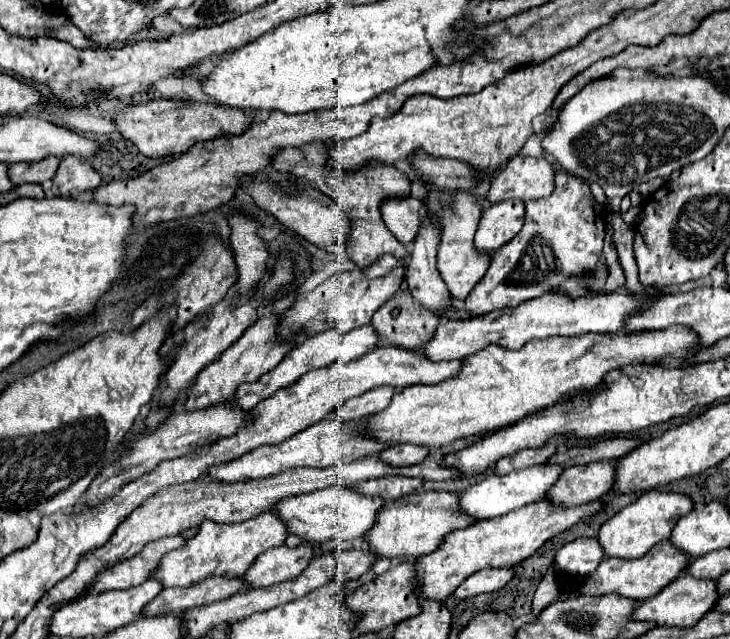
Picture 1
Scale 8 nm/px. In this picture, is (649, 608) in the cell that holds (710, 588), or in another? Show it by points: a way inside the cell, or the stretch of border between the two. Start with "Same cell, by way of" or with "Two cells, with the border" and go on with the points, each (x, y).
Same cell, by way of (706, 605), (661, 608), (650, 603)

